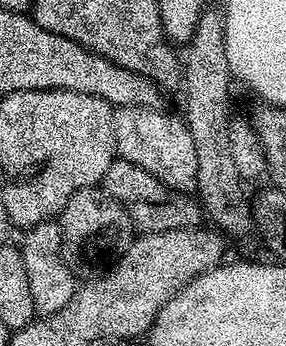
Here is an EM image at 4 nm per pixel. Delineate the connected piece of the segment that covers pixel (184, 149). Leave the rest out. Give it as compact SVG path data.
M120 107L114 112L113 126L115 129L115 149L122 158L128 159L133 165L153 173L167 187L175 191L191 193L195 191L197 181L197 149L193 145L193 133L189 133L186 125L175 115L166 115L166 110L154 107Z

